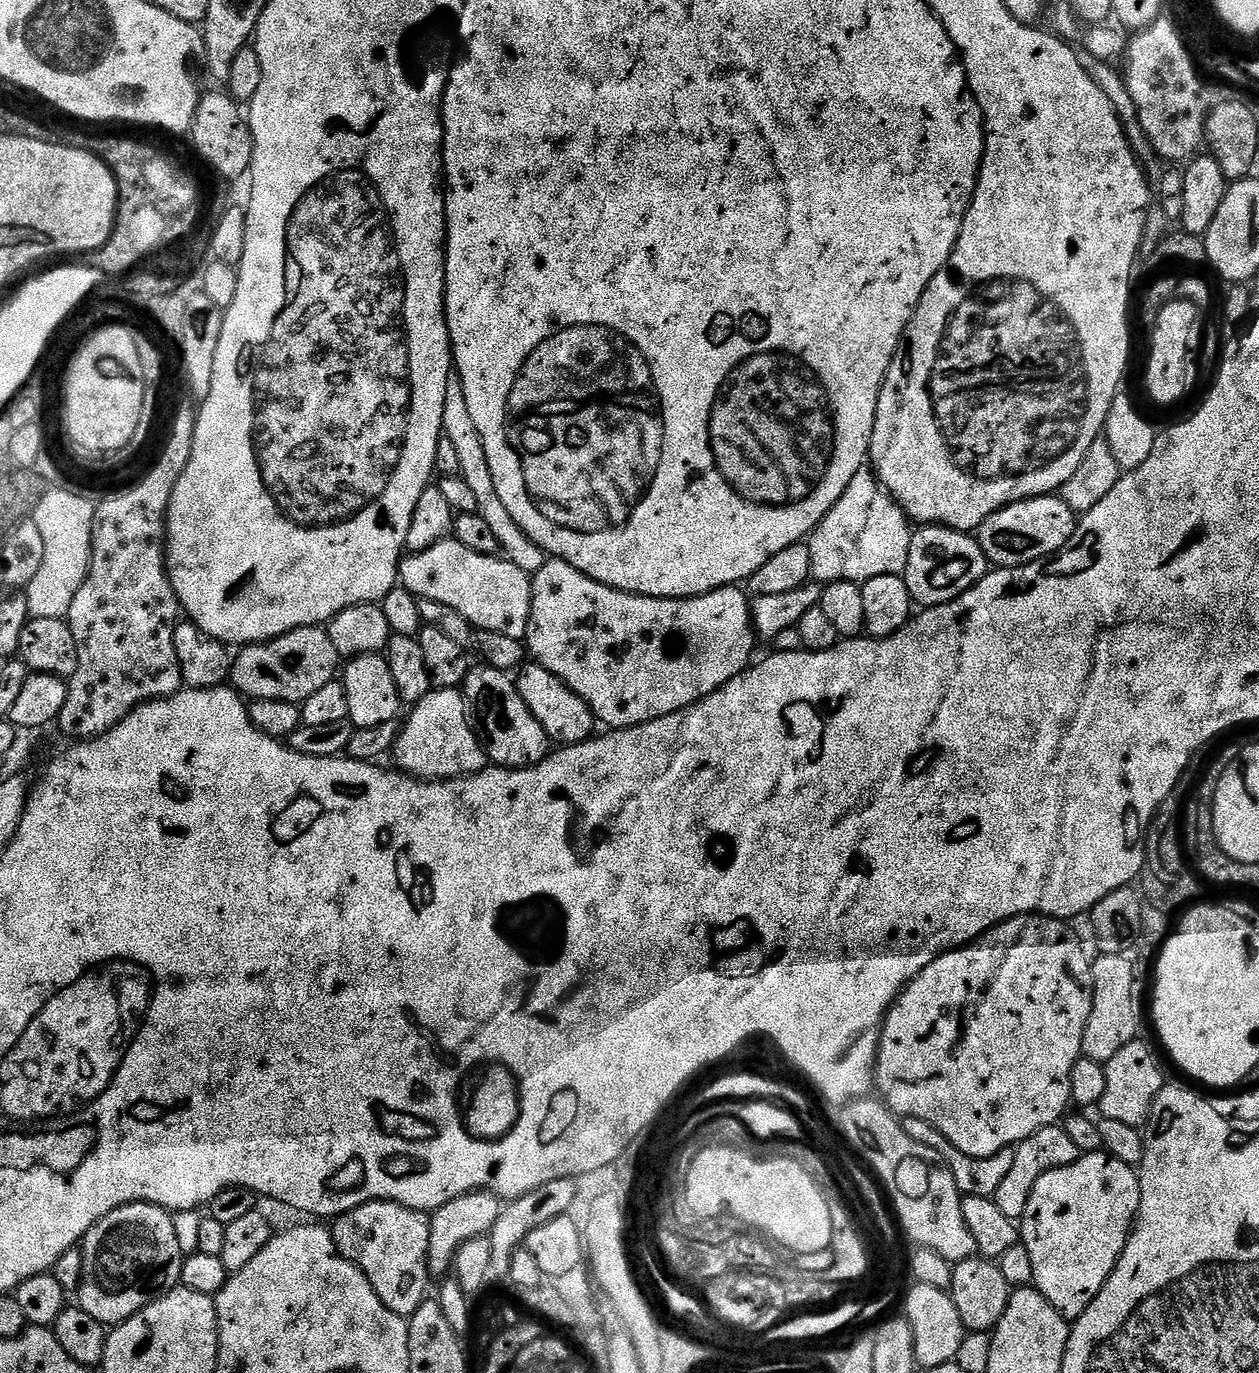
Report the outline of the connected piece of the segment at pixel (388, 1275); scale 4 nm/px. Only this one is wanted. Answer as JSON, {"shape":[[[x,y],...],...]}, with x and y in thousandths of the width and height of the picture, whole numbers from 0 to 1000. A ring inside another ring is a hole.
{"shape":[[[295,874],[266,886],[263,896],[270,914],[281,919],[291,931],[294,931],[294,937],[297,937],[300,945],[303,945],[313,957],[326,960],[341,943],[342,893],[341,883],[323,880],[312,874]]]}

